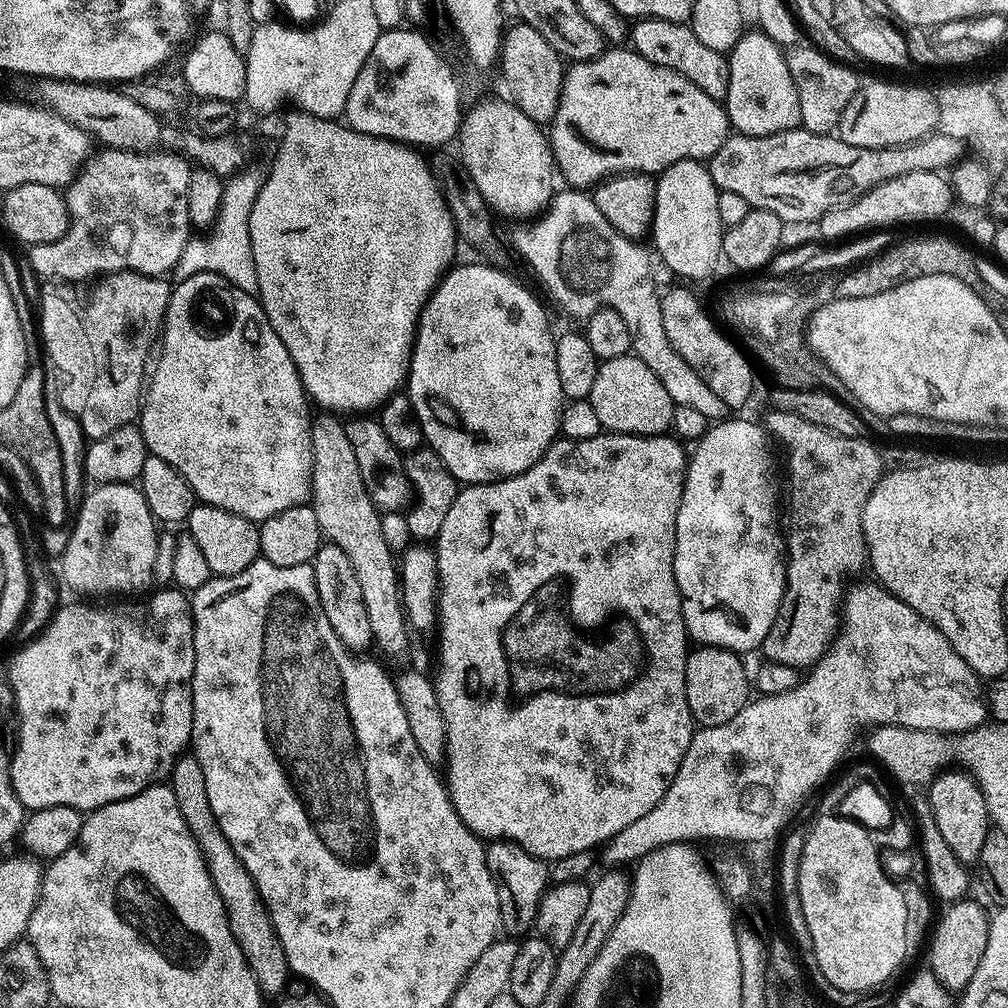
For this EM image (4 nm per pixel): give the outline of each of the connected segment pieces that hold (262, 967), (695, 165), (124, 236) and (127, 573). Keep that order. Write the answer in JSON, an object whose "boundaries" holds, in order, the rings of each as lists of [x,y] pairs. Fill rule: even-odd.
{"boundaries":[[[[185,754],[176,761],[172,768],[170,786],[174,790],[178,810],[182,810],[182,818],[206,862],[208,873],[214,882],[214,890],[218,890],[222,898],[228,915],[228,925],[246,958],[248,968],[258,982],[261,997],[283,997],[286,992],[284,987],[290,981],[290,969],[282,950],[282,942],[278,942],[274,922],[270,918],[268,907],[258,894],[258,886],[254,886],[254,878],[250,878],[246,866],[242,866],[238,854],[234,854],[234,846],[226,842],[226,834],[222,834],[222,826],[218,826],[214,810],[210,810],[210,798],[206,795],[206,777],[202,774],[202,766],[198,766],[196,756]]],[[[701,161],[674,162],[674,166],[659,173],[650,240],[656,243],[657,254],[674,275],[704,280],[715,270],[716,263],[721,263],[725,226],[722,218],[718,218],[719,193]]],[[[104,148],[100,152],[93,151],[88,159],[82,164],[78,172],[73,175],[71,183],[66,188],[66,199],[68,201],[68,218],[69,225],[66,234],[62,238],[58,238],[58,242],[50,242],[49,244],[34,244],[27,249],[28,260],[32,263],[32,268],[43,279],[48,282],[76,282],[72,280],[88,280],[99,278],[109,272],[141,272],[147,276],[163,277],[165,274],[171,273],[175,269],[178,258],[182,258],[182,250],[186,246],[186,242],[190,239],[190,231],[193,222],[188,217],[188,203],[186,202],[186,190],[190,186],[190,174],[192,168],[189,161],[185,159],[179,151],[176,152],[160,152],[161,150],[153,150],[151,152],[127,152],[126,150],[118,150],[117,148]]],[[[132,484],[93,487],[75,516],[76,525],[70,528],[68,545],[60,557],[63,583],[81,592],[84,598],[108,596],[111,592],[140,592],[147,584],[153,583],[152,567],[158,554],[158,522],[150,514],[139,487]]]]}

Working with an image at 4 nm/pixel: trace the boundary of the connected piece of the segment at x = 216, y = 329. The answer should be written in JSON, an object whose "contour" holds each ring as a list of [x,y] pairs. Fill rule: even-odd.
{"contour":[[[209,272],[194,274],[179,281],[172,288],[172,296],[168,300],[168,313],[164,316],[162,325],[162,340],[163,336],[164,345],[160,348],[160,361],[157,362],[156,369],[154,369],[155,364],[151,369],[138,417],[138,427],[149,453],[162,458],[162,462],[170,462],[170,466],[174,466],[174,470],[178,470],[178,474],[182,474],[182,478],[190,482],[199,503],[230,510],[230,514],[238,514],[253,522],[263,522],[274,514],[282,514],[282,510],[290,510],[290,506],[309,503],[312,494],[310,434],[314,416],[313,413],[308,413],[310,401],[300,381],[298,370],[294,366],[294,358],[290,358],[290,350],[286,350],[282,338],[274,334],[274,326],[270,326],[259,299],[238,290],[238,286],[231,284],[225,276]]]}

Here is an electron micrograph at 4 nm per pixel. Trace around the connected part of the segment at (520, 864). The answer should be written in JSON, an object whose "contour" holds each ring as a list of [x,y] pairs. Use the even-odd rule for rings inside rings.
{"contour":[[[511,840],[491,841],[485,847],[484,853],[486,866],[496,880],[501,929],[512,938],[520,938],[531,933],[536,922],[536,911],[540,900],[550,884],[549,865],[539,860],[537,856],[532,856],[526,850],[522,850],[522,846],[513,844]]]}

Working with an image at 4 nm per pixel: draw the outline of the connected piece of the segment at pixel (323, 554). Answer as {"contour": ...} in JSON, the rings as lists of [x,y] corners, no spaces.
{"contour":[[[324,542],[316,552],[316,559],[311,563],[314,578],[318,586],[318,598],[322,602],[322,610],[326,610],[326,619],[334,626],[334,634],[353,654],[364,654],[373,647],[370,618],[366,618],[366,602],[362,602],[362,589],[358,587],[358,578],[354,574],[354,566],[350,566],[350,558],[338,550],[338,546]]]}

